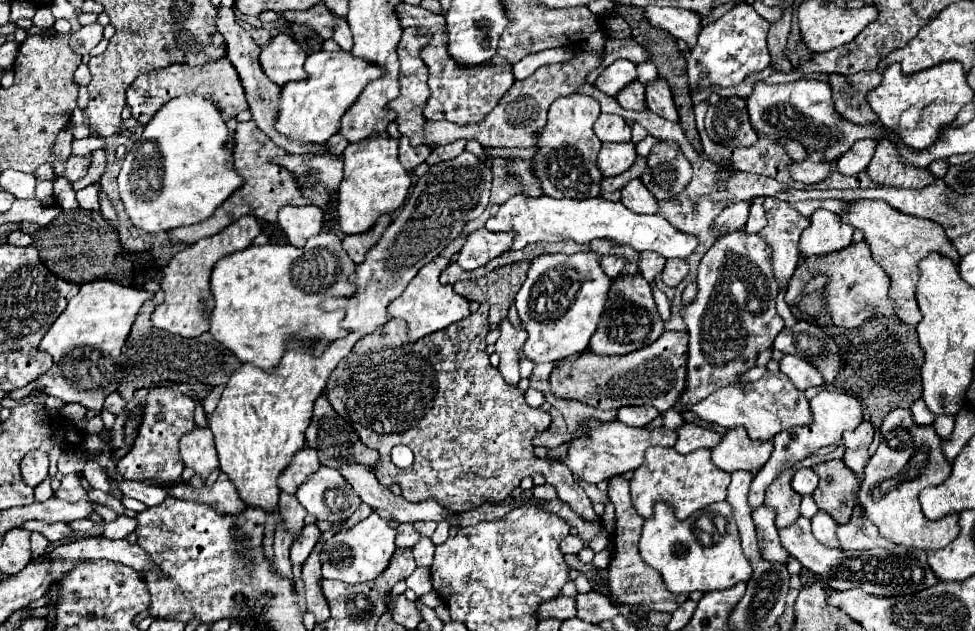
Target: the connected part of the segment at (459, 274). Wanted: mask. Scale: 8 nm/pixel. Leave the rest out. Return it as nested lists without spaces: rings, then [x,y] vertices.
[[[449,264],[449,266],[441,272],[441,282],[443,282],[443,284],[455,284],[455,282],[465,280],[465,278],[471,278],[471,272],[461,270],[457,264]]]

